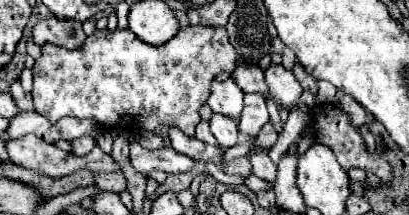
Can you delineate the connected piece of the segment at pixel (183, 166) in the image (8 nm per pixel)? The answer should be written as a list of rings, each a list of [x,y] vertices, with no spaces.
[[[129,137],[131,166],[141,172],[149,174],[151,170],[163,170],[163,172],[189,172],[193,168],[193,160],[185,158],[179,152],[173,152],[173,148],[159,148],[159,150],[147,150],[140,146],[133,137]]]

